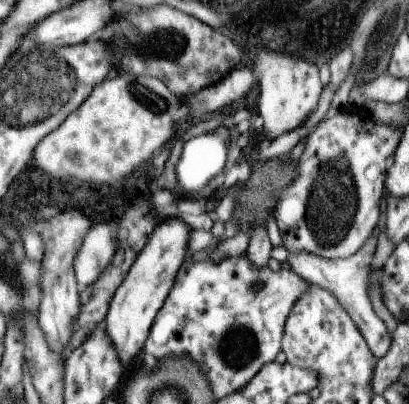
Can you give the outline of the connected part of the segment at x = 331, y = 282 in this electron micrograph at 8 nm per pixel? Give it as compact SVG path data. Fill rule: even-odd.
M374 226L372 234L366 238L366 242L352 255L345 259L323 259L310 253L289 254L286 261L289 268L312 286L327 290L344 309L344 312L352 319L356 328L360 331L366 346L370 349L375 359L379 359L386 354L390 346L390 338L386 335L386 328L382 320L372 311L372 306L367 297L367 271L370 260L372 260L377 237L379 235L378 226Z

